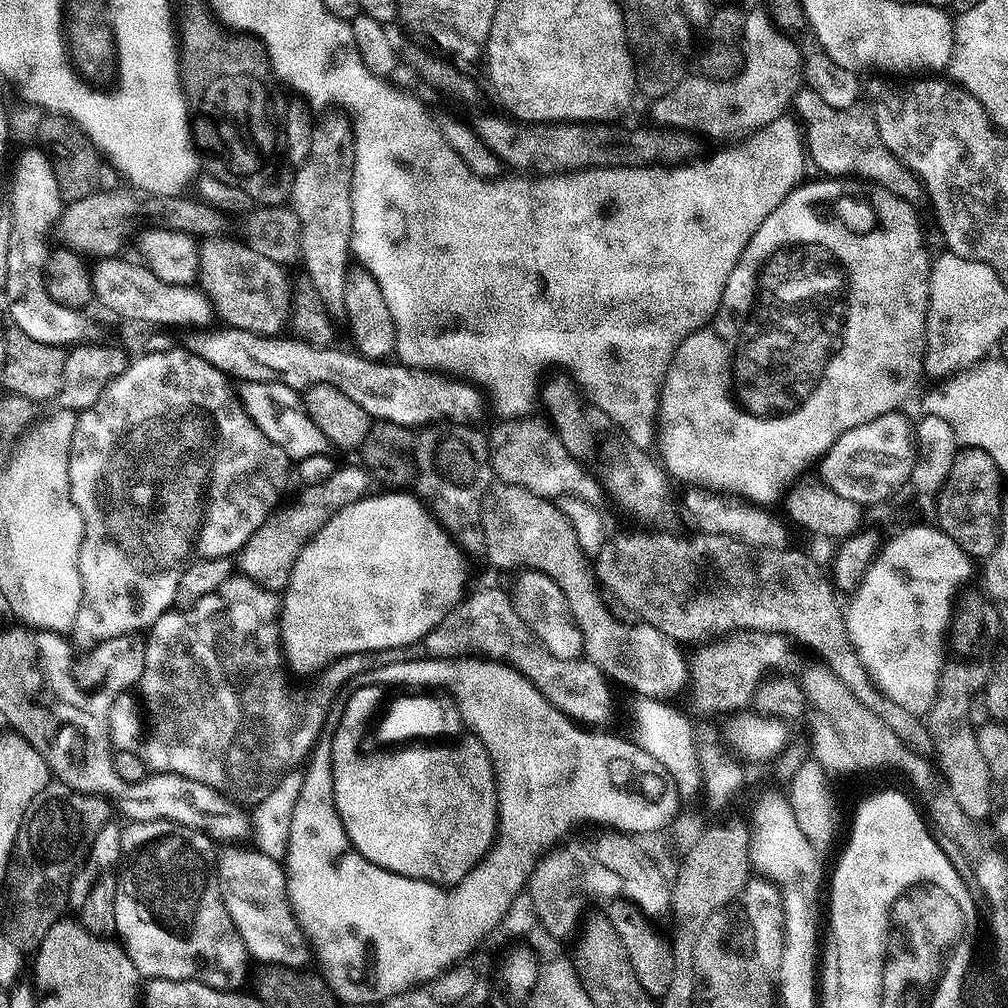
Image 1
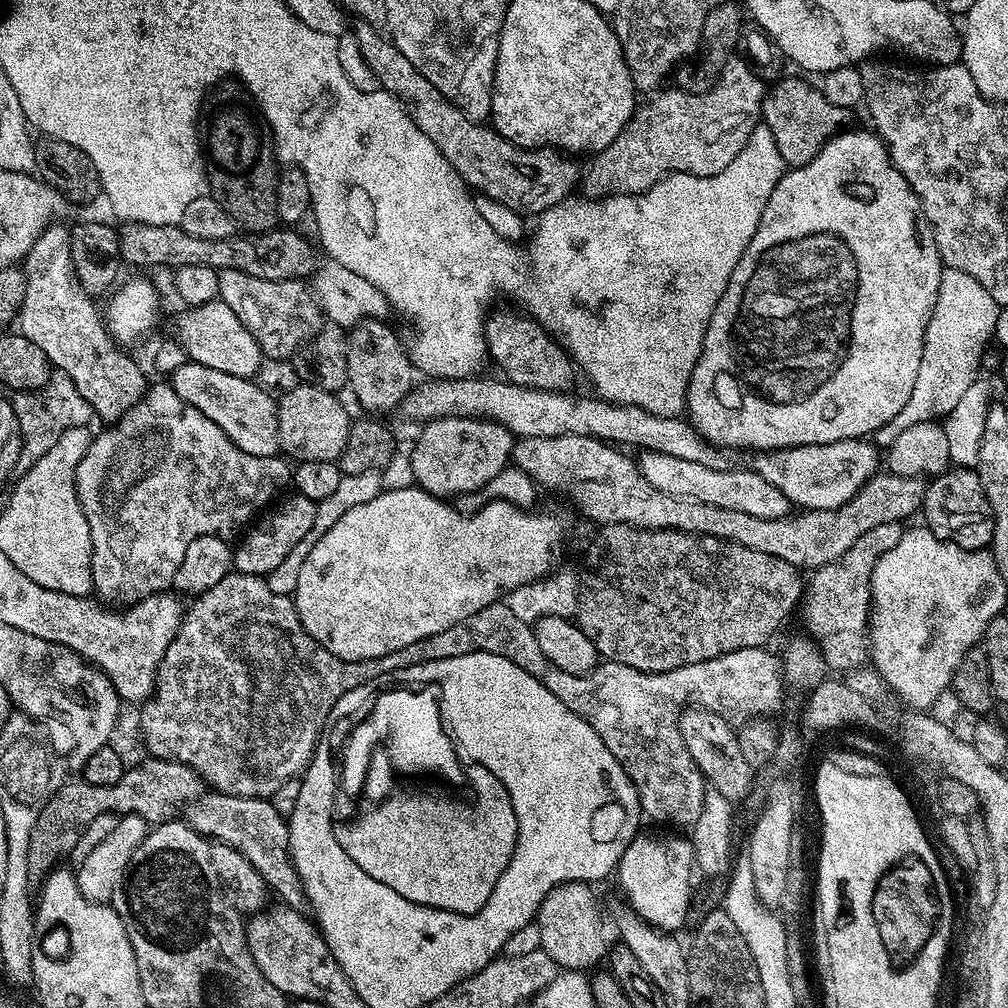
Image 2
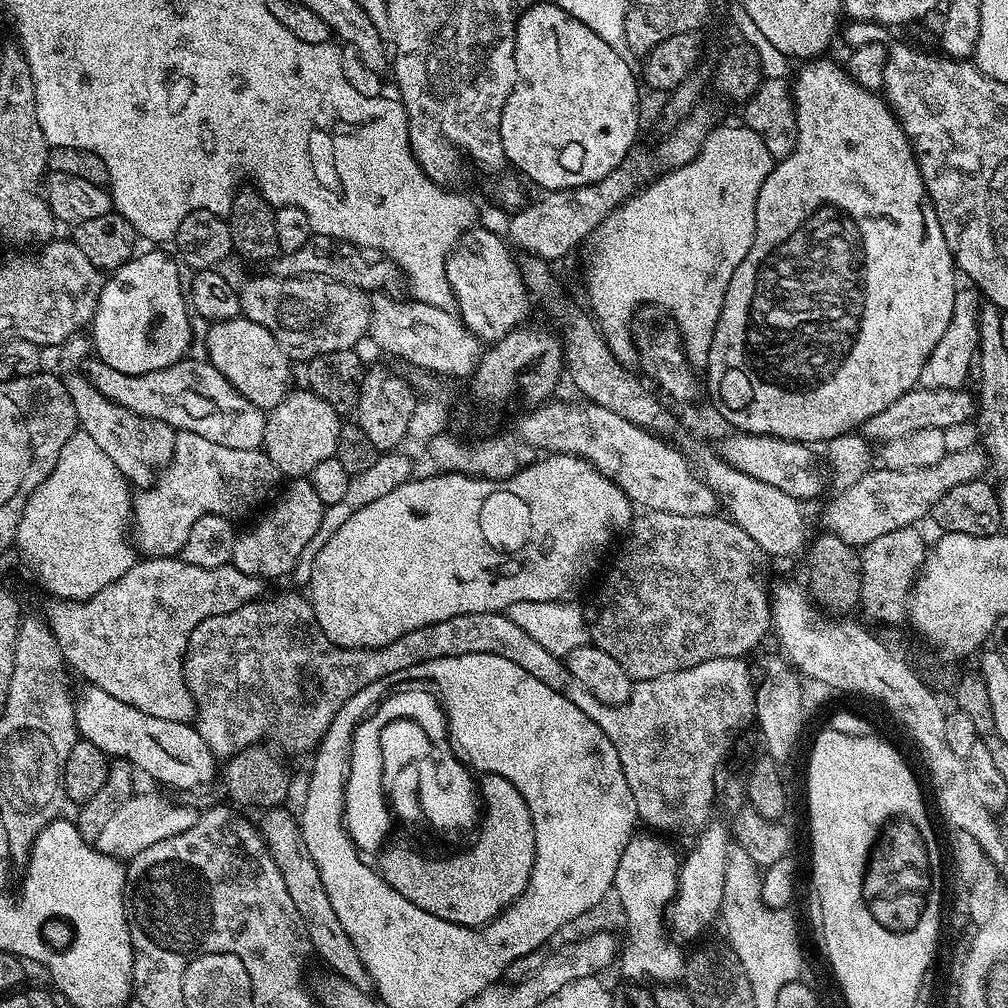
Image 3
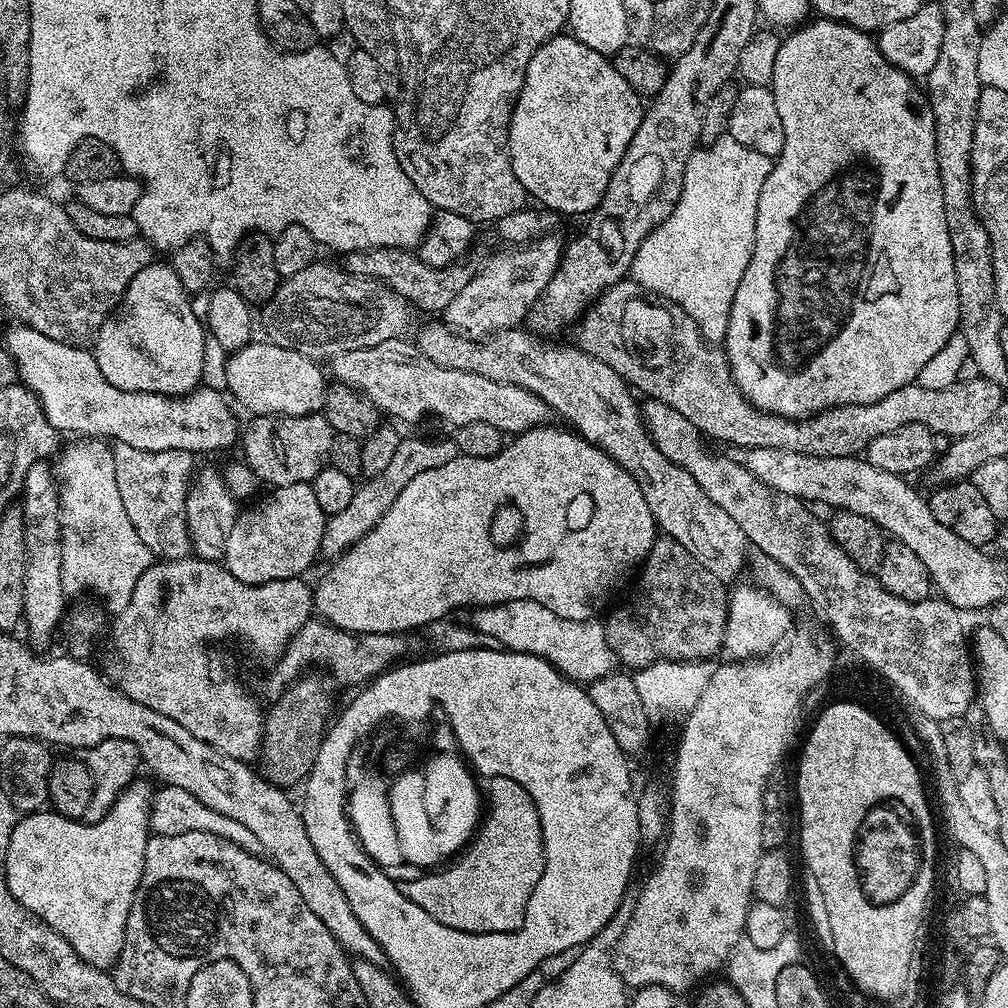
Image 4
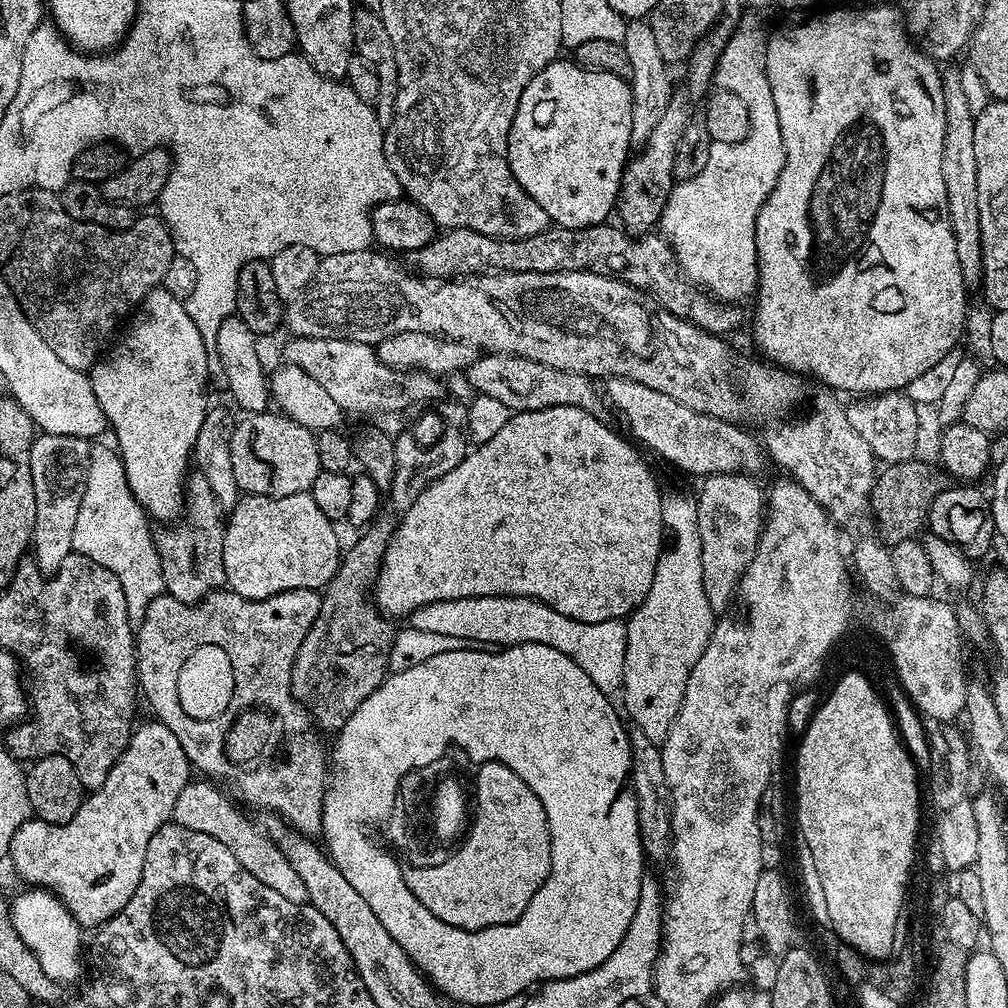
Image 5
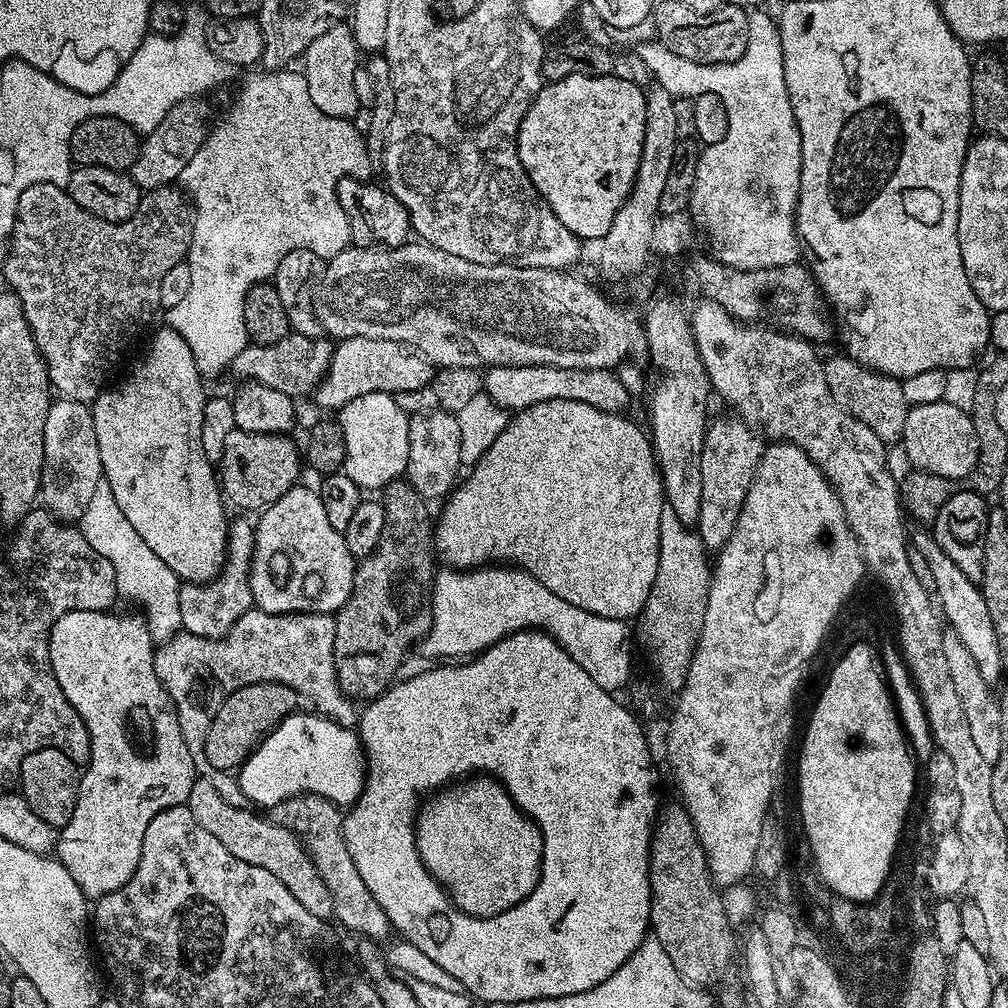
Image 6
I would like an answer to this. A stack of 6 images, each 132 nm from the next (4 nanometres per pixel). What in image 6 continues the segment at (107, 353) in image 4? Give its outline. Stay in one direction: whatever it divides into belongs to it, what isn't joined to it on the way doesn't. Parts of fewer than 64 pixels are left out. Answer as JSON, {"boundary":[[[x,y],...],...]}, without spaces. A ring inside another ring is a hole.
{"boundary":[[[161,328],[161,332],[153,334],[144,357],[121,382],[120,388],[109,387],[92,401],[94,434],[98,438],[98,454],[104,467],[102,478],[110,490],[114,490],[118,507],[122,514],[126,514],[130,526],[138,530],[142,542],[146,542],[146,546],[150,546],[150,550],[174,570],[181,582],[206,584],[224,569],[224,562],[228,559],[230,516],[224,513],[226,501],[220,490],[217,469],[202,450],[205,381],[194,362],[194,354],[190,354],[190,346],[186,346],[186,338],[173,328]]]}

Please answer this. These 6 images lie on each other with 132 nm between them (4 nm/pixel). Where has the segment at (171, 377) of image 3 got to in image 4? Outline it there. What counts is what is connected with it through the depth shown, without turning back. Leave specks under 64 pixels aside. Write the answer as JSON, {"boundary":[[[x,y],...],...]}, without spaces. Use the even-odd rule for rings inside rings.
{"boundary":[[[15,326],[8,332],[6,347],[16,363],[19,383],[31,390],[38,398],[44,411],[44,417],[61,434],[80,432],[84,438],[109,438],[119,444],[134,446],[134,450],[147,452],[165,452],[166,450],[186,450],[193,454],[199,452],[216,452],[237,443],[236,416],[232,413],[233,405],[223,400],[212,388],[198,386],[185,396],[163,396],[149,392],[127,392],[118,390],[118,386],[110,386],[106,378],[102,378],[102,370],[98,370],[98,362],[87,347],[75,344],[63,344],[46,338],[46,334],[38,334],[38,330]]]}

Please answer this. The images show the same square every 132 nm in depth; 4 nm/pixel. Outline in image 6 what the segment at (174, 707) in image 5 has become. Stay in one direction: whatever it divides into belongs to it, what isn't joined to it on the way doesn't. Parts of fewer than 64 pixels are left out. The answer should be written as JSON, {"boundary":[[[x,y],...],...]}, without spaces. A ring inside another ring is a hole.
{"boundary":[[[253,607],[246,614],[242,614],[242,618],[238,618],[238,622],[234,622],[234,626],[229,630],[227,636],[218,639],[211,640],[210,638],[202,638],[198,634],[190,634],[183,630],[176,633],[174,638],[170,638],[165,642],[165,644],[159,645],[156,648],[156,657],[154,658],[154,670],[158,674],[158,678],[162,682],[162,686],[166,690],[166,694],[170,694],[172,699],[172,704],[176,708],[176,713],[178,714],[178,722],[182,726],[182,738],[186,738],[186,746],[190,750],[190,754],[194,758],[196,763],[197,773],[203,779],[210,780],[211,785],[220,784],[220,776],[224,776],[226,780],[231,780],[234,777],[234,773],[237,773],[239,769],[243,766],[245,760],[248,759],[246,754],[246,748],[250,742],[224,742],[224,760],[209,760],[209,756],[222,756],[222,750],[218,752],[208,752],[203,751],[203,747],[208,744],[206,740],[207,731],[210,729],[211,720],[215,716],[215,712],[220,706],[226,697],[238,690],[239,687],[250,686],[251,683],[281,683],[284,686],[292,687],[296,691],[297,695],[300,698],[309,700],[313,704],[311,706],[317,713],[323,716],[326,719],[333,720],[338,726],[355,729],[358,724],[358,708],[354,703],[352,697],[348,696],[340,689],[340,683],[336,677],[336,671],[334,670],[334,634],[336,633],[336,617],[335,615],[323,616],[322,614],[314,614],[313,612],[295,612],[294,614],[266,614],[262,609]]]}

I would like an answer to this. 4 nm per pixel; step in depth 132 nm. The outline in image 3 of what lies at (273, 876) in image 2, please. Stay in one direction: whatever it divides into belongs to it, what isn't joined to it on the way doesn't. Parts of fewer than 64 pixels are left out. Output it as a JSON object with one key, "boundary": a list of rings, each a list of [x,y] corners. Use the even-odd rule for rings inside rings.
{"boundary":[[[284,806],[269,808],[261,816],[264,817],[258,820],[258,827],[264,838],[264,845],[274,858],[286,882],[286,890],[290,890],[290,899],[293,900],[294,907],[297,908],[298,914],[302,914],[302,922],[306,922],[313,953],[317,957],[320,955],[332,967],[329,969],[335,975],[346,978],[346,982],[358,986],[358,990],[371,993],[374,985],[370,974],[362,958],[358,958],[358,950],[354,950],[354,942],[350,942],[350,934],[342,930],[342,922],[338,922],[338,914],[334,914],[334,906],[326,894],[326,886],[322,886],[322,874],[318,874],[318,866],[314,866],[314,858],[310,858],[310,850],[306,850],[299,819]]]}

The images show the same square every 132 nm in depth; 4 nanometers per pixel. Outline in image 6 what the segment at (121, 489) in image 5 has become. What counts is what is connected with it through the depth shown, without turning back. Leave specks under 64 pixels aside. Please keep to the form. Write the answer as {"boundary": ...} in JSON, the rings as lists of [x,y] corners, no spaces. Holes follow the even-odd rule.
{"boundary":[[[103,478],[98,482],[98,490],[94,490],[94,495],[90,497],[90,506],[86,506],[78,527],[86,542],[90,542],[90,546],[94,546],[94,550],[98,550],[98,554],[114,566],[117,593],[121,597],[129,596],[141,608],[137,609],[148,622],[153,645],[159,646],[174,638],[181,631],[182,610],[178,606],[178,598],[182,582],[174,570],[170,570],[170,566],[166,566],[166,562],[162,562],[162,558],[158,558],[158,554],[142,542],[138,530],[130,526],[126,514],[122,514],[122,509],[118,507],[114,490],[110,490]]]}

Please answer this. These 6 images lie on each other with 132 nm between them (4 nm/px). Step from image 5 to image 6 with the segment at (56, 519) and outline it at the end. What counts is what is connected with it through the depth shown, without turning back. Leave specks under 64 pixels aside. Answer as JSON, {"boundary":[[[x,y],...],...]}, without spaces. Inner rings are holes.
{"boundary":[[[53,399],[48,405],[44,431],[39,495],[43,507],[57,520],[79,522],[86,506],[90,506],[90,497],[94,495],[94,490],[98,490],[98,482],[103,475],[91,407],[73,400]]]}

